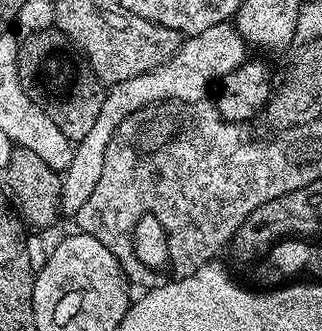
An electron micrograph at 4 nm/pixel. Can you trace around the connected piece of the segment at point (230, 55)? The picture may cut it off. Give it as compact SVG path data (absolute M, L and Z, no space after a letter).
M225 22L218 26L210 26L210 30L202 30L202 34L197 36L187 37L181 43L179 50L153 72L138 74L126 82L111 85L104 93L102 110L98 112L94 126L90 126L90 134L84 135L77 141L71 164L63 173L61 179L63 211L74 214L86 204L86 199L90 198L90 194L94 194L94 186L98 186L98 178L102 178L102 168L106 162L110 142L118 126L127 116L143 108L149 108L151 104L165 102L181 104L209 99L214 85L223 80L226 74L230 74L230 70L243 64L249 52L249 45L244 43L242 34L236 29L235 23Z

